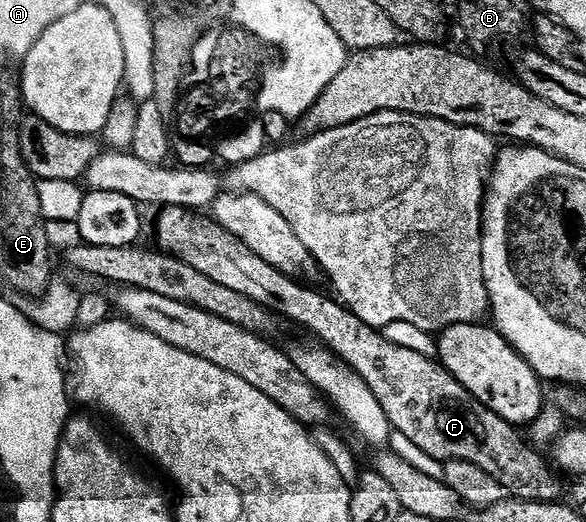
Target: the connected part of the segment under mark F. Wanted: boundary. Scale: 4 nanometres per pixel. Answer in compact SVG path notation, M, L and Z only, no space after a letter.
M165 207L159 212L160 215L156 219L156 239L159 250L163 251L165 255L173 255L175 259L182 260L186 265L194 265L194 269L198 269L198 273L206 273L206 277L210 277L210 281L218 281L218 285L226 285L226 289L234 289L234 293L242 293L242 297L250 297L254 301L258 301L258 305L267 307L268 310L276 312L281 320L287 321L289 319L292 323L297 323L300 327L305 327L308 331L313 331L318 338L321 339L323 346L331 351L338 359L347 363L351 367L354 374L362 377L362 381L366 381L366 385L370 385L370 393L374 393L374 397L378 397L378 405L382 405L382 409L386 413L386 417L392 423L392 430L402 433L403 436L410 437L415 445L418 445L423 452L428 453L430 457L436 458L440 463L469 463L470 465L478 465L478 469L482 469L486 473L490 473L494 477L494 481L498 481L503 485L505 492L509 496L525 499L528 503L559 503L565 498L564 487L560 484L561 476L558 474L557 468L551 462L548 463L543 459L541 452L533 447L527 438L524 439L519 435L517 428L513 424L506 422L502 417L498 417L498 413L491 411L486 405L482 405L482 401L478 401L470 394L460 382L456 380L453 375L445 369L444 364L437 361L431 355L423 355L422 353L414 353L414 349L402 349L402 345L394 345L389 339L384 336L383 330L366 325L366 321L358 318L353 311L349 311L343 303L337 301L331 294L323 295L320 291L315 291L312 287L307 287L306 284L300 283L304 281L297 281L293 276L282 273L278 269L274 269L274 265L266 265L266 261L262 261L262 257L258 257L247 247L246 244L241 243L240 240L232 236L226 228L223 228L220 223L212 217L204 213L197 213L195 210L186 207Z

